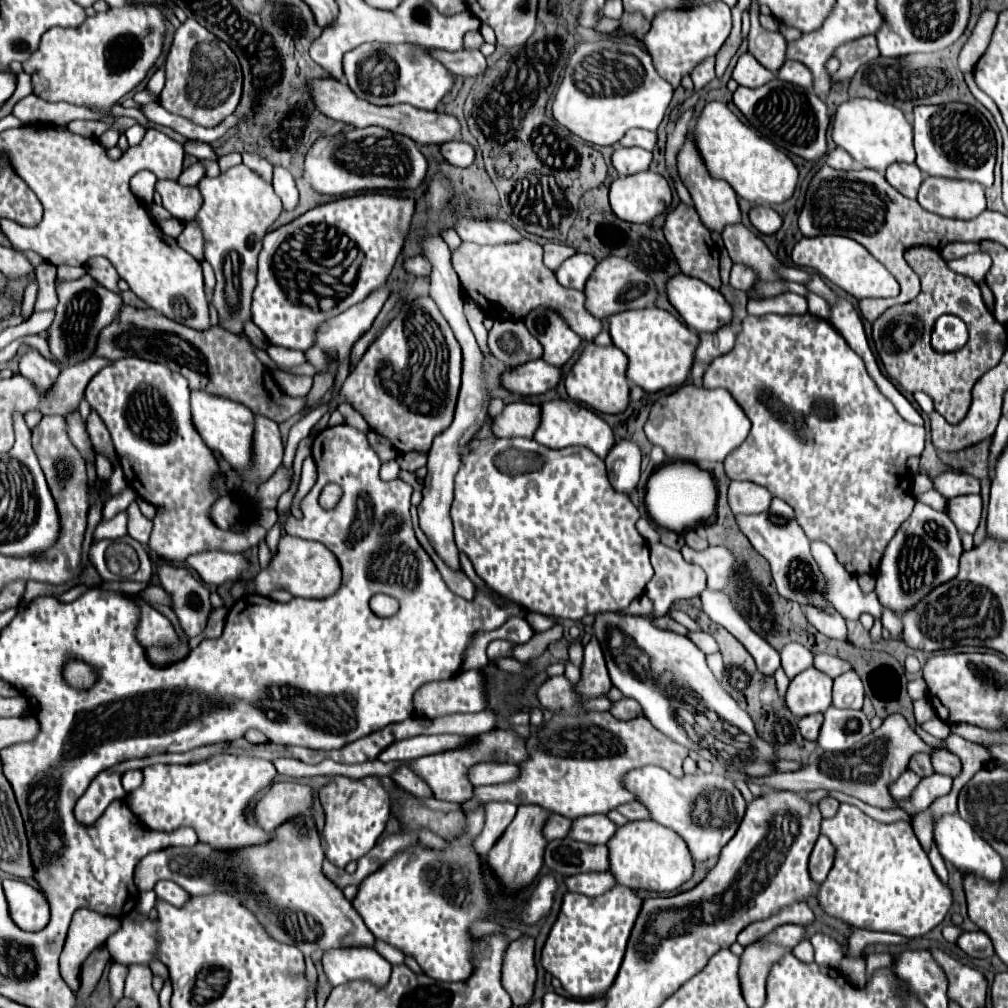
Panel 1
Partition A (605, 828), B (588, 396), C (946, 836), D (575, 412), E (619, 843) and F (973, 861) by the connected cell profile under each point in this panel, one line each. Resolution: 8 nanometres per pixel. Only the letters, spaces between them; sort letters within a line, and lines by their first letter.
A
B
C F
D
E

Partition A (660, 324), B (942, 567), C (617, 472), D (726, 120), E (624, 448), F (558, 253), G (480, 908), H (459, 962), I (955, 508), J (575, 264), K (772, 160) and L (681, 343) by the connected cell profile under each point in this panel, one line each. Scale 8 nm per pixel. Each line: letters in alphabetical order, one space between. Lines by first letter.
A L
B
C E
D K
F
G H
I
J

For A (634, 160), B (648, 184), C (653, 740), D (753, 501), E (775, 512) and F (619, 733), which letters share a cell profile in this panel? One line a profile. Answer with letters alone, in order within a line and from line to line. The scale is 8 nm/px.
A
B
C F
D
E

